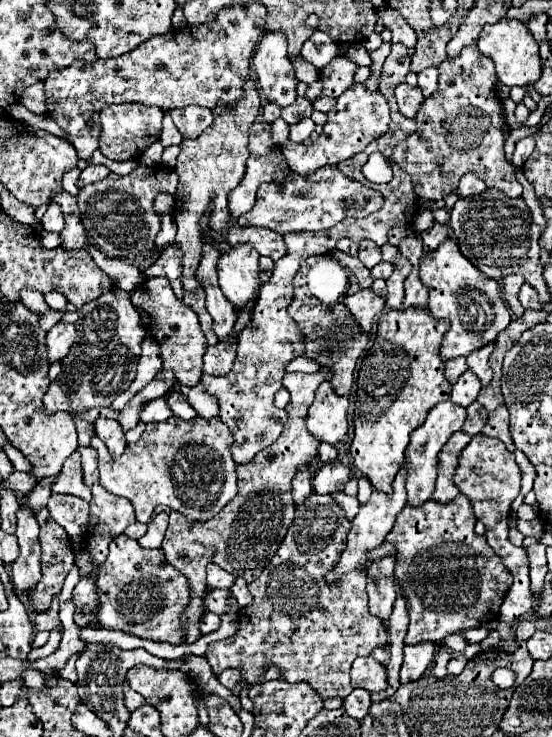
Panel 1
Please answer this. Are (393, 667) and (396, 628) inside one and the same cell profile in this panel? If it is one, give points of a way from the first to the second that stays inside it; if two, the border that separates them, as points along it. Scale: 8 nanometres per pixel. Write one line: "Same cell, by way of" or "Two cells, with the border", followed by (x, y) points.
Same cell, by way of (397, 647)

